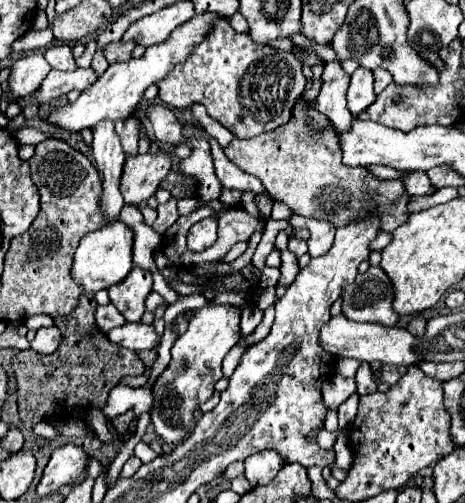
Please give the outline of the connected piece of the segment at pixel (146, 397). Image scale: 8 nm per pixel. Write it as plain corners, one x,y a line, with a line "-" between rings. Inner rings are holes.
154,382
152,384
144,384
140,388
132,388
132,386
114,386
108,394
106,404
100,408
100,412
104,414
106,422
110,424
114,418
126,414
128,410
132,410
132,418
140,420
140,416
144,412
152,410
154,404

